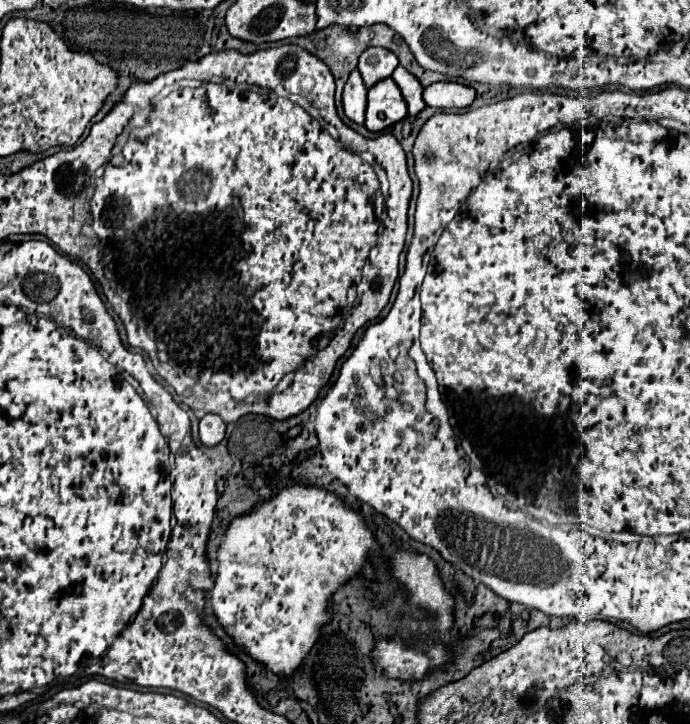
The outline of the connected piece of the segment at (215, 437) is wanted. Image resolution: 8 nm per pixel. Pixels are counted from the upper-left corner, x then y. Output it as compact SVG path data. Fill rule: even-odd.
M205 415L199 421L199 439L205 447L215 447L225 437L225 423L217 415Z

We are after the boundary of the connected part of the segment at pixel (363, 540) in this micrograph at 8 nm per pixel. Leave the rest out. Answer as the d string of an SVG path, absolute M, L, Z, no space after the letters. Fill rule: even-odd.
M287 487L283 489L277 497L273 497L271 501L263 501L259 503L259 507L251 511L249 515L243 515L243 517L237 517L231 521L229 529L227 529L227 535L221 543L221 549L217 553L217 559L219 559L219 571L217 571L217 579L215 579L215 587L213 587L213 595L211 595L211 605L213 605L213 611L219 619L219 623L225 627L225 631L235 639L237 645L241 645L253 659L261 661L265 667L269 667L273 673L277 675L283 675L283 677L289 677L293 671L297 671L297 667L303 663L305 655L309 653L309 647L313 647L317 635L319 635L319 625L325 623L327 619L327 601L329 597L333 595L333 591L339 589L339 585L343 585L343 581L347 581L351 575L363 571L365 577L373 575L373 571L369 569L369 563L367 563L367 557L379 549L379 545L375 543L375 539L371 537L371 531L365 527L363 519L351 511L339 497L335 497L333 493L325 491L325 489L309 489L309 487Z

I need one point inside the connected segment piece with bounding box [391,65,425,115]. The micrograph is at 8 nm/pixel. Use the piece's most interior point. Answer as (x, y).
(412, 90)

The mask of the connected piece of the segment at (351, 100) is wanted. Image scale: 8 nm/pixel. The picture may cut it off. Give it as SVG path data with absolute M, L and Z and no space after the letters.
M355 69L343 89L343 109L349 119L355 123L365 121L365 105L367 105L367 87L361 79L361 73Z

